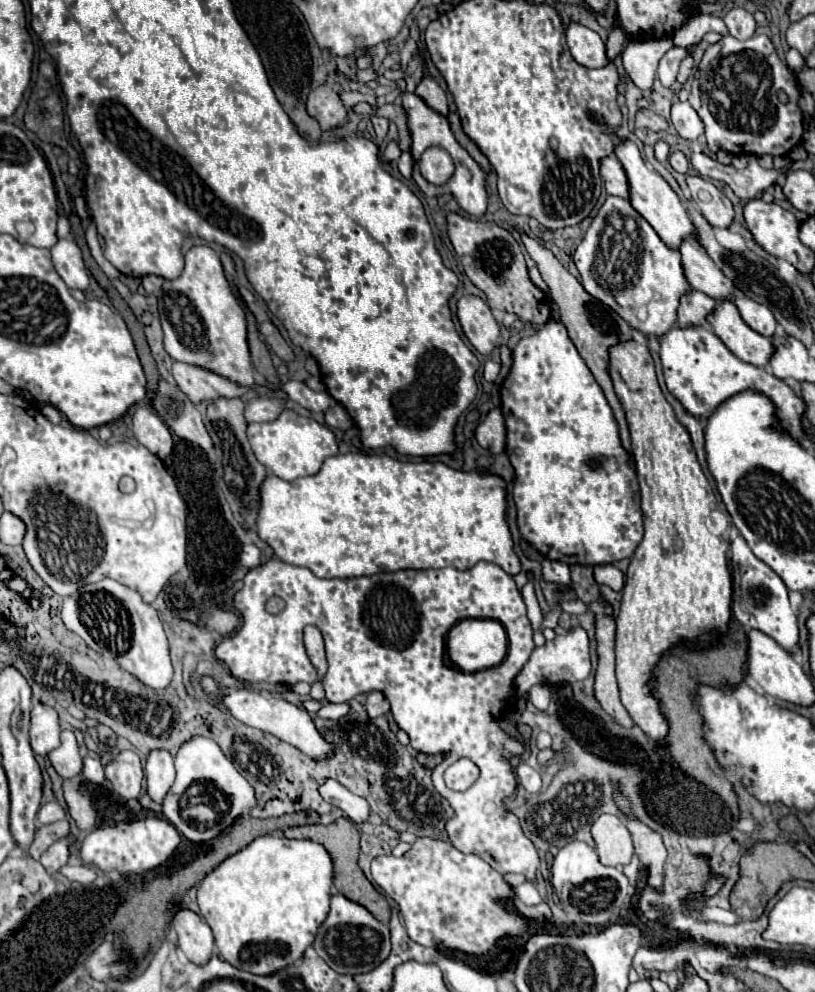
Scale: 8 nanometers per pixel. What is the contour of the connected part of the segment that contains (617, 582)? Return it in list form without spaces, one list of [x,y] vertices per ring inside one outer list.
[[[607,564],[607,566],[595,566],[593,568],[593,576],[595,576],[595,580],[599,584],[607,584],[615,592],[621,592],[621,588],[623,588],[623,574],[621,574],[621,570],[617,570],[611,564]]]

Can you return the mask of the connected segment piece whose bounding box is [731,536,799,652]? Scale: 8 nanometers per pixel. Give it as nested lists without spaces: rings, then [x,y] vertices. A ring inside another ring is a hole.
[[[737,536],[731,542],[731,568],[735,572],[735,586],[733,586],[733,616],[745,626],[745,628],[757,628],[771,636],[779,646],[793,652],[799,642],[799,628],[797,628],[797,616],[791,610],[789,598],[787,598],[787,586],[783,580],[747,546],[743,536]]]

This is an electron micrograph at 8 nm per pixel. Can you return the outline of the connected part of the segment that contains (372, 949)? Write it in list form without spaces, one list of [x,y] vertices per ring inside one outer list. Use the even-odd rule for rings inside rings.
[[[343,894],[331,896],[331,912],[321,924],[313,948],[339,974],[363,974],[377,968],[391,952],[389,926],[379,922],[367,908],[347,900]]]

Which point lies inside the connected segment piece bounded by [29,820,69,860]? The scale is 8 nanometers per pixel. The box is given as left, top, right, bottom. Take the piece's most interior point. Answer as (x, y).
(45, 836)

